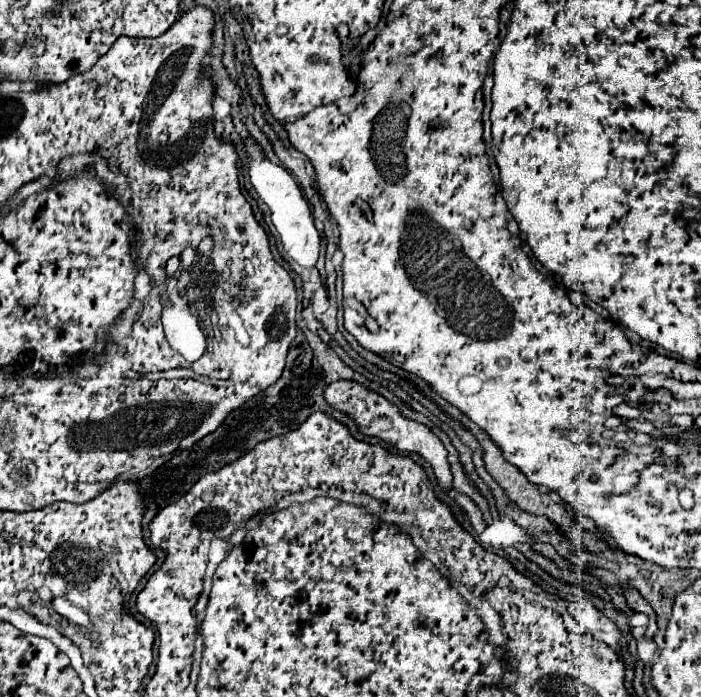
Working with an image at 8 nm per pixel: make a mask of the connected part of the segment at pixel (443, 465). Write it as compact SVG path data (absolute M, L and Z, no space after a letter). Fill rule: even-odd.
M335 381L323 391L323 397L333 409L349 415L363 435L377 437L377 439L391 443L393 447L397 447L399 451L405 451L405 453L419 453L433 467L433 473L435 473L441 489L443 491L453 489L451 471L449 471L449 463L447 463L447 451L441 445L441 441L431 433L431 429L427 429L425 425L419 425L415 421L403 419L395 405L391 405L387 399L383 399L377 393L369 393L363 385L359 385L355 381Z

